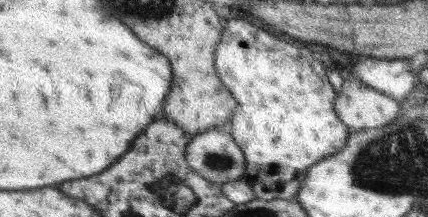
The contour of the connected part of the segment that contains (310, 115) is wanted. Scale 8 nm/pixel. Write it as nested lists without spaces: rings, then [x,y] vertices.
[[[234,19],[225,25],[223,33],[221,33],[221,41],[213,47],[213,65],[221,82],[229,89],[229,92],[233,94],[233,98],[237,100],[237,107],[233,112],[229,125],[226,126],[229,134],[233,136],[233,140],[237,142],[237,145],[243,150],[243,155],[246,159],[247,167],[245,167],[245,173],[243,179],[251,184],[253,192],[255,192],[255,199],[263,199],[265,201],[271,201],[273,199],[291,199],[297,193],[299,189],[303,187],[303,181],[307,179],[307,171],[309,167],[313,167],[315,163],[319,163],[322,159],[335,155],[337,151],[343,149],[348,137],[351,135],[351,131],[348,129],[345,123],[339,120],[337,114],[335,114],[335,108],[333,103],[337,97],[337,92],[333,89],[333,85],[327,81],[327,75],[325,74],[325,67],[319,60],[316,60],[313,52],[304,47],[297,47],[286,41],[281,41],[276,37],[276,33],[270,33],[263,28],[259,28],[248,22],[247,19]]]

